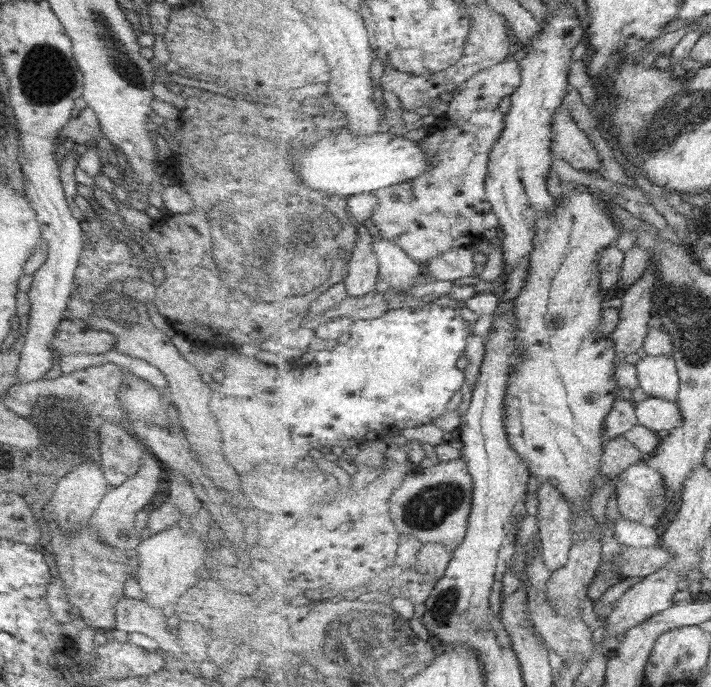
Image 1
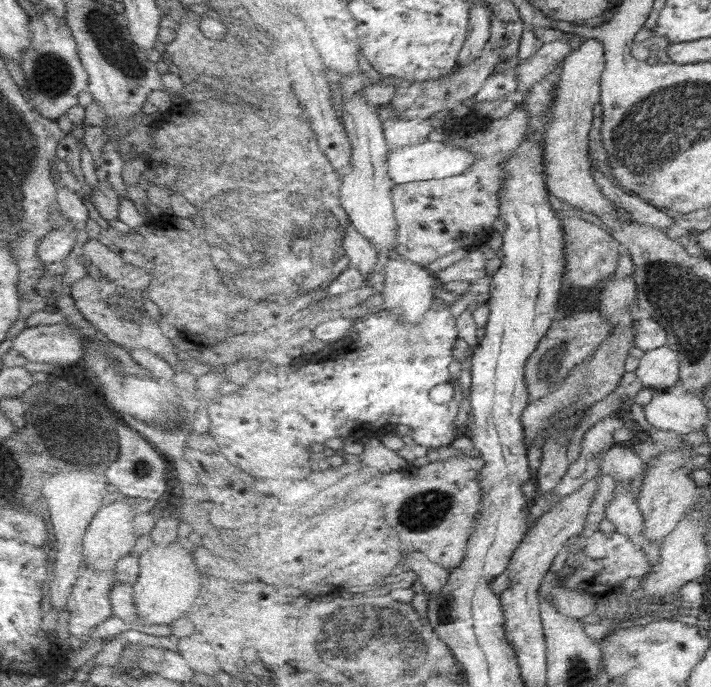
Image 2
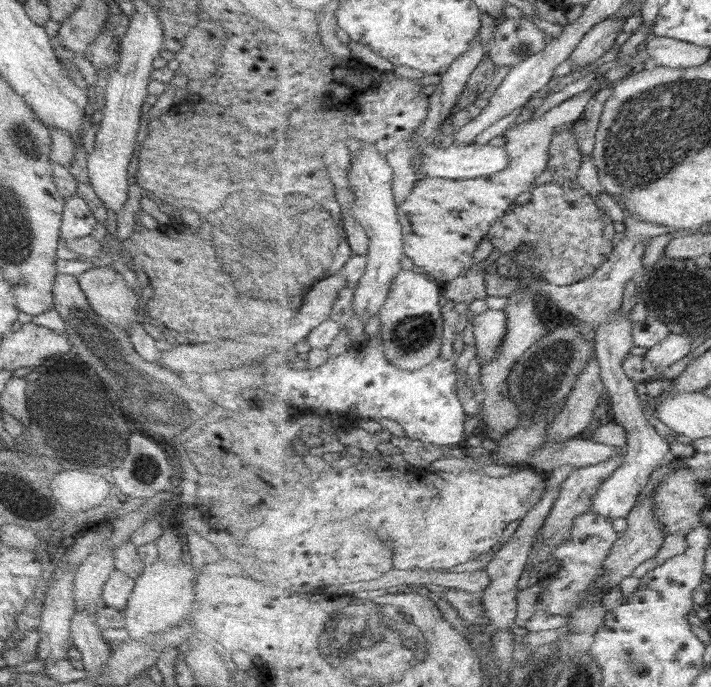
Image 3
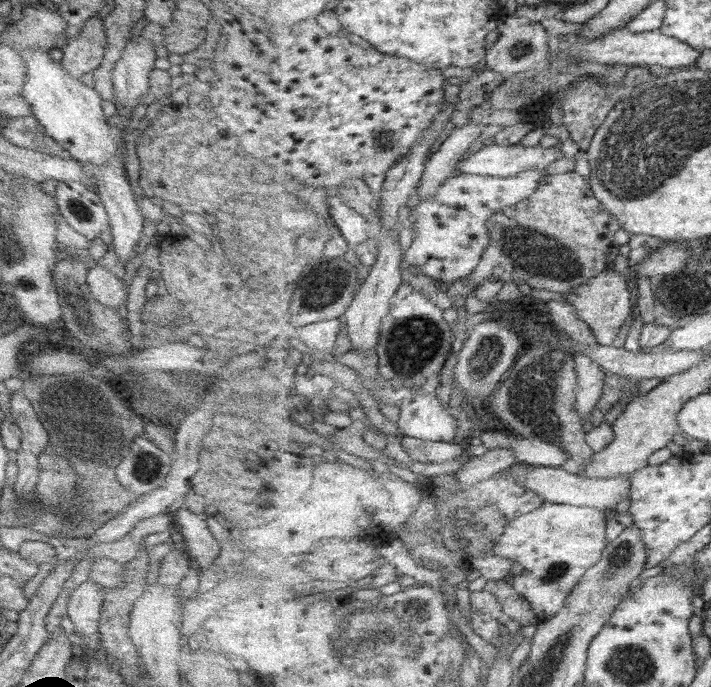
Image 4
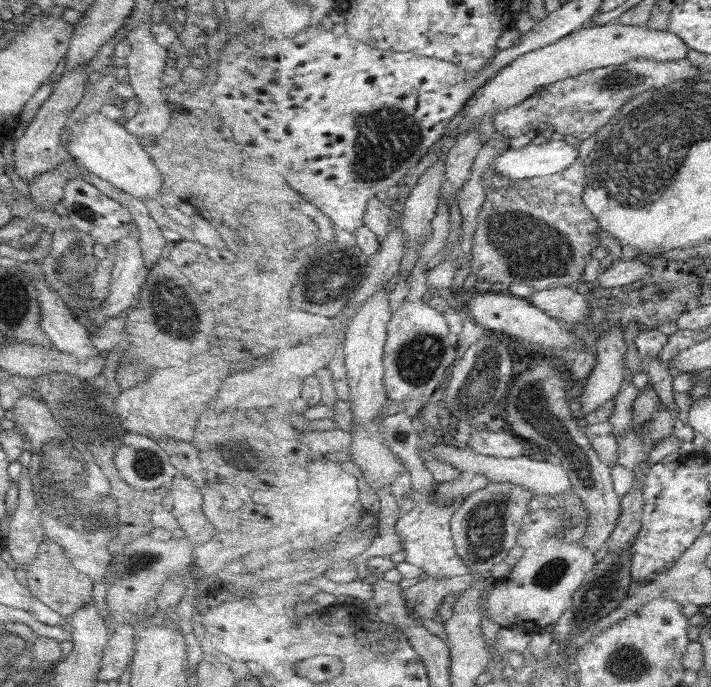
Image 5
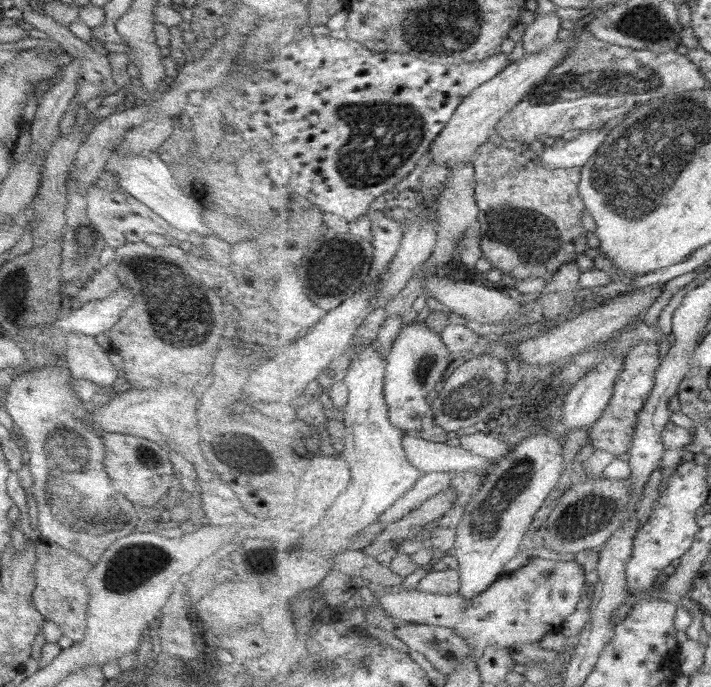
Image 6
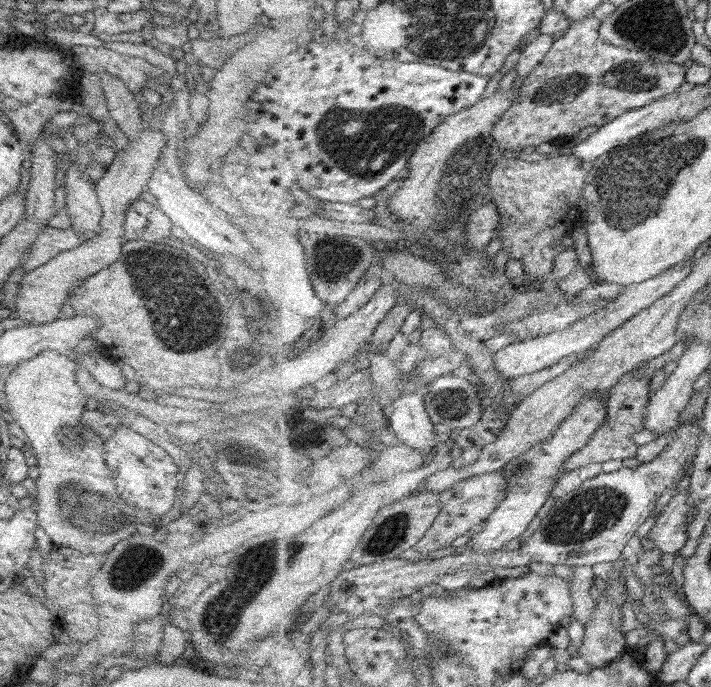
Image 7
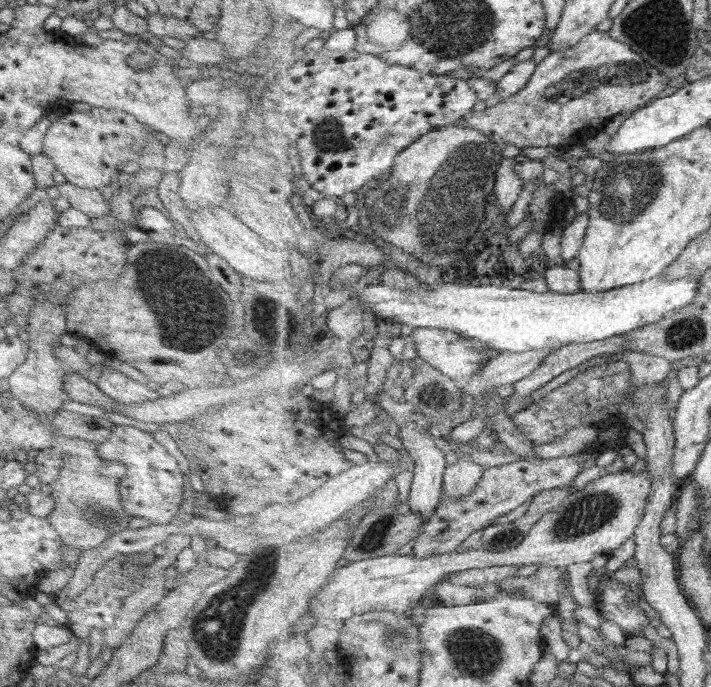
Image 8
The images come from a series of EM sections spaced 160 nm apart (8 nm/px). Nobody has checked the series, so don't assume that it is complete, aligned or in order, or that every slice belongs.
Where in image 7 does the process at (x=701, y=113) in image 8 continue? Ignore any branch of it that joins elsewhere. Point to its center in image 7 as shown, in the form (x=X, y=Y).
(x=673, y=109)

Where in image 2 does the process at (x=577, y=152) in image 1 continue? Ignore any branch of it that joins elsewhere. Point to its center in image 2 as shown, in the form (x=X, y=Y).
(x=640, y=211)

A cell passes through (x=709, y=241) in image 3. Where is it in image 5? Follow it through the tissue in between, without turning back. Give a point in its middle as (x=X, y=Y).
(x=623, y=272)

